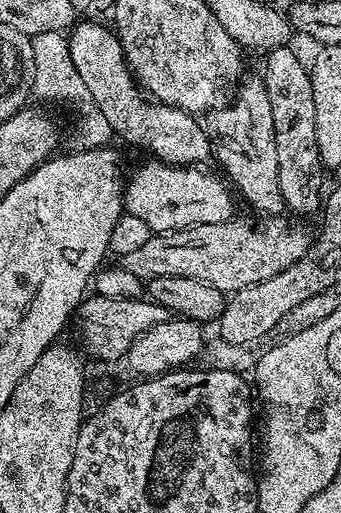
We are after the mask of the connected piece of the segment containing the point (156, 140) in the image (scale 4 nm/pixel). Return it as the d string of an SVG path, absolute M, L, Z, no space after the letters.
M81 21L67 32L68 52L70 61L74 61L74 69L86 89L91 106L106 117L113 136L118 140L125 139L132 147L145 147L149 156L155 157L159 162L171 163L174 167L190 167L204 165L207 159L213 158L212 142L208 139L208 132L204 130L201 120L191 111L183 111L165 103L158 103L146 97L135 79L124 57L124 50L120 39L111 26L103 27L100 21Z

